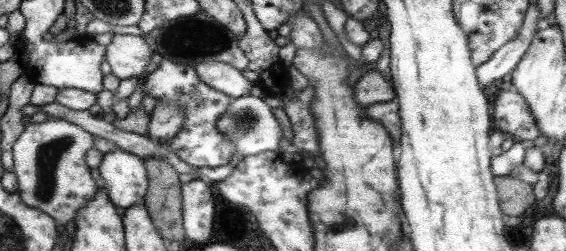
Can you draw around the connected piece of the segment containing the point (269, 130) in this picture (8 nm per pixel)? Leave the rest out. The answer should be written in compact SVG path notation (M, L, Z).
M246 95L232 99L226 112L220 114L218 120L219 132L226 139L234 141L237 158L254 156L266 151L278 151L278 144L282 140L282 128L272 114L270 106L260 100L260 97Z

